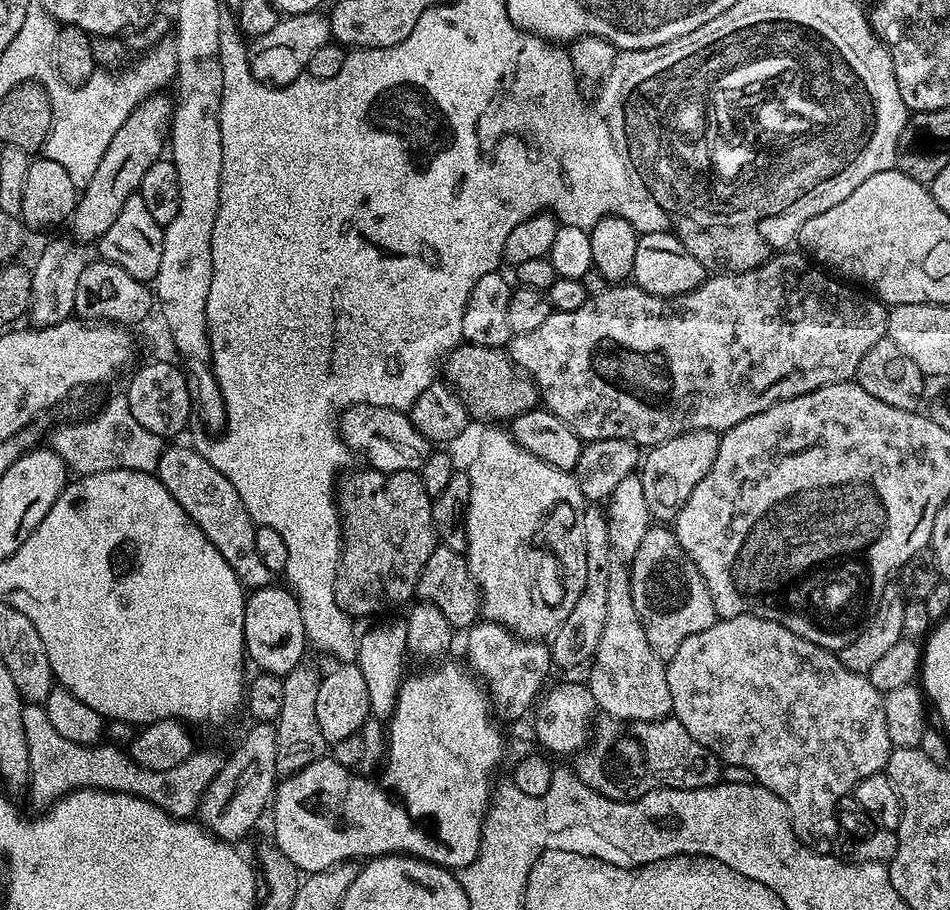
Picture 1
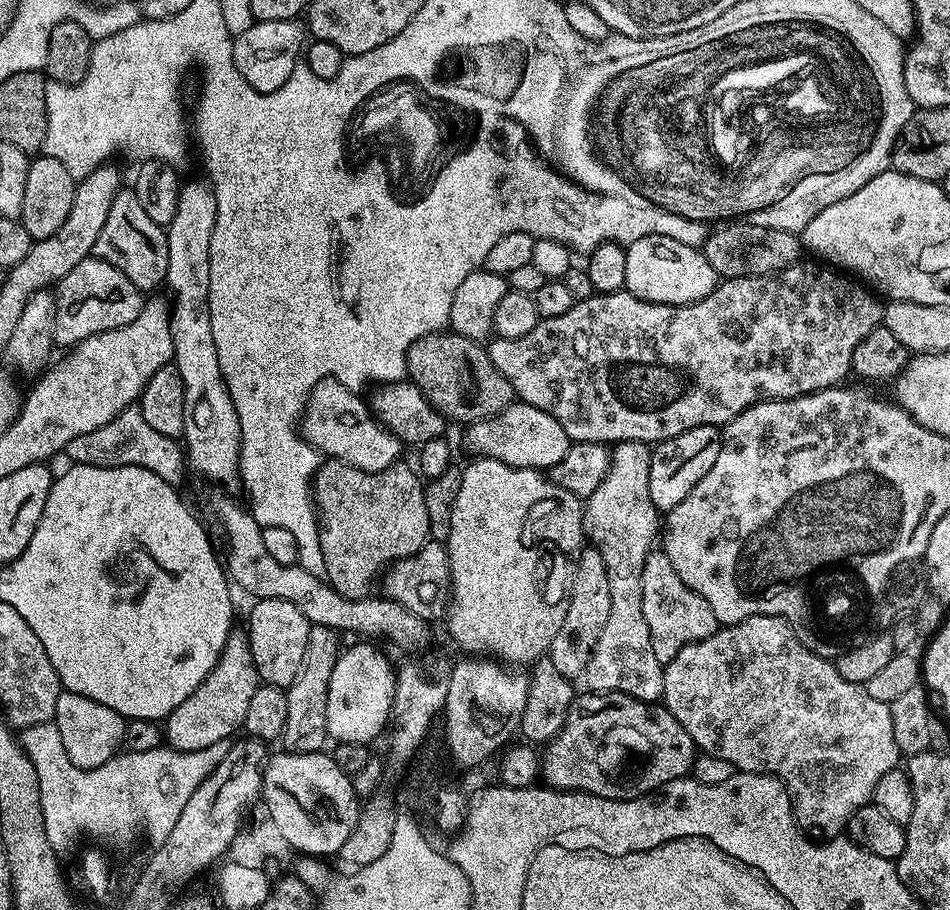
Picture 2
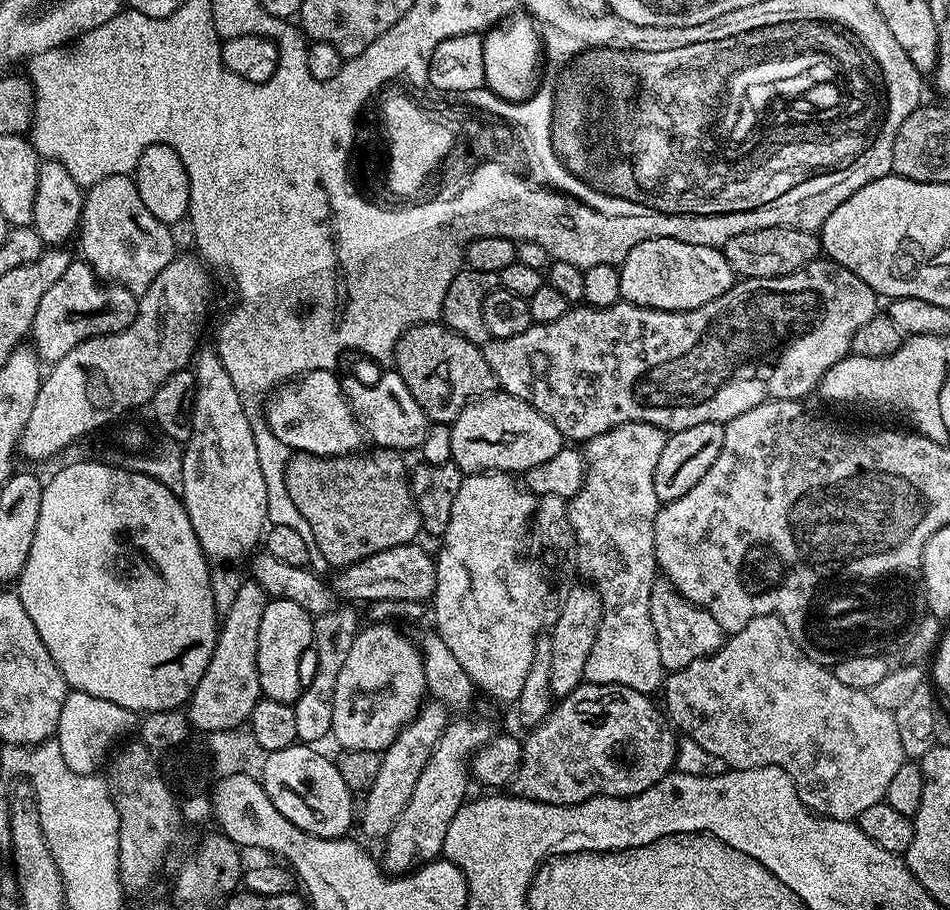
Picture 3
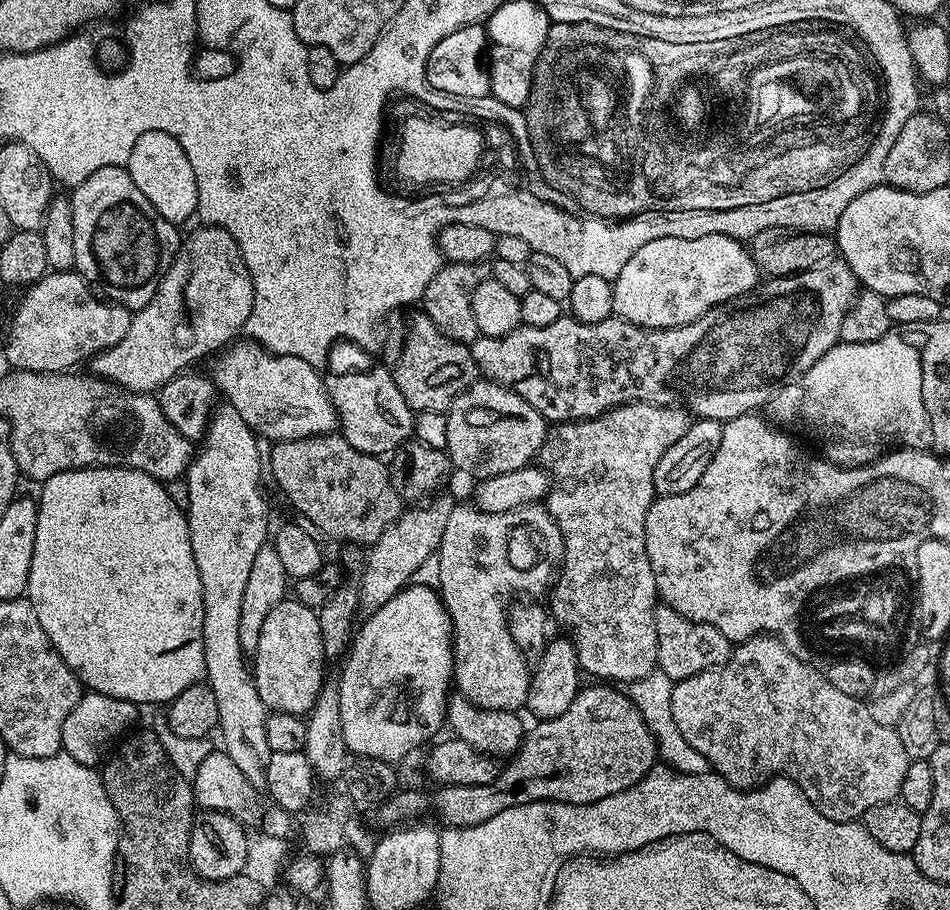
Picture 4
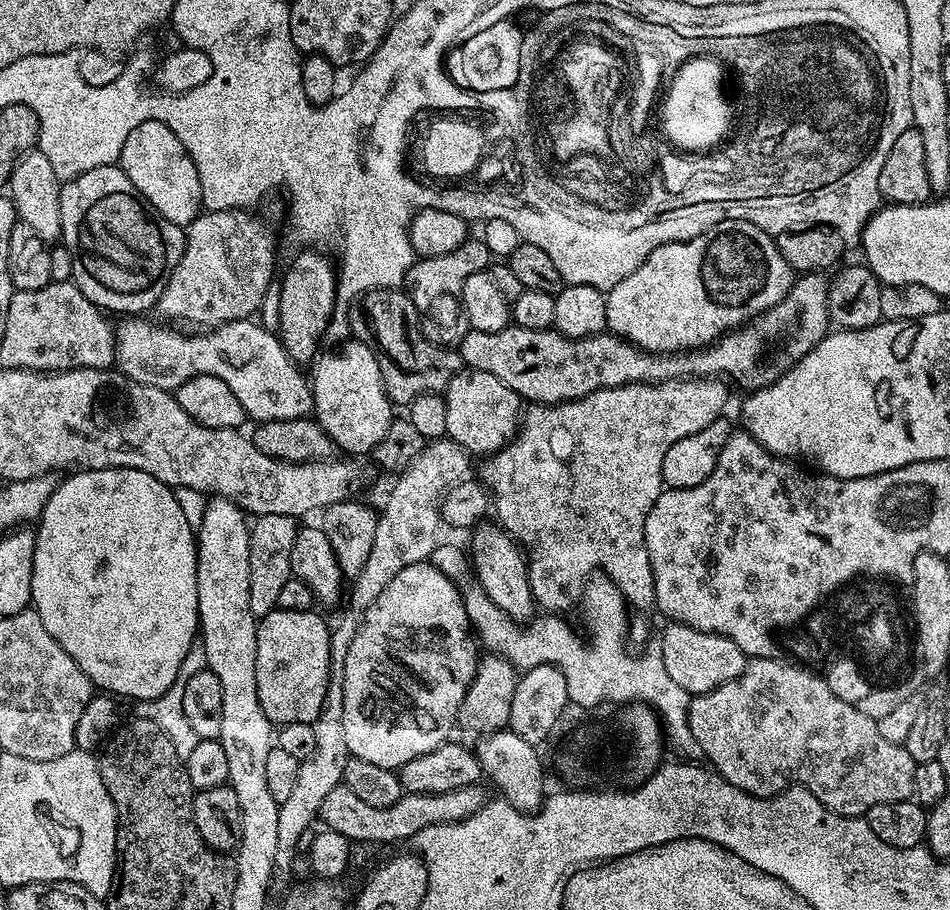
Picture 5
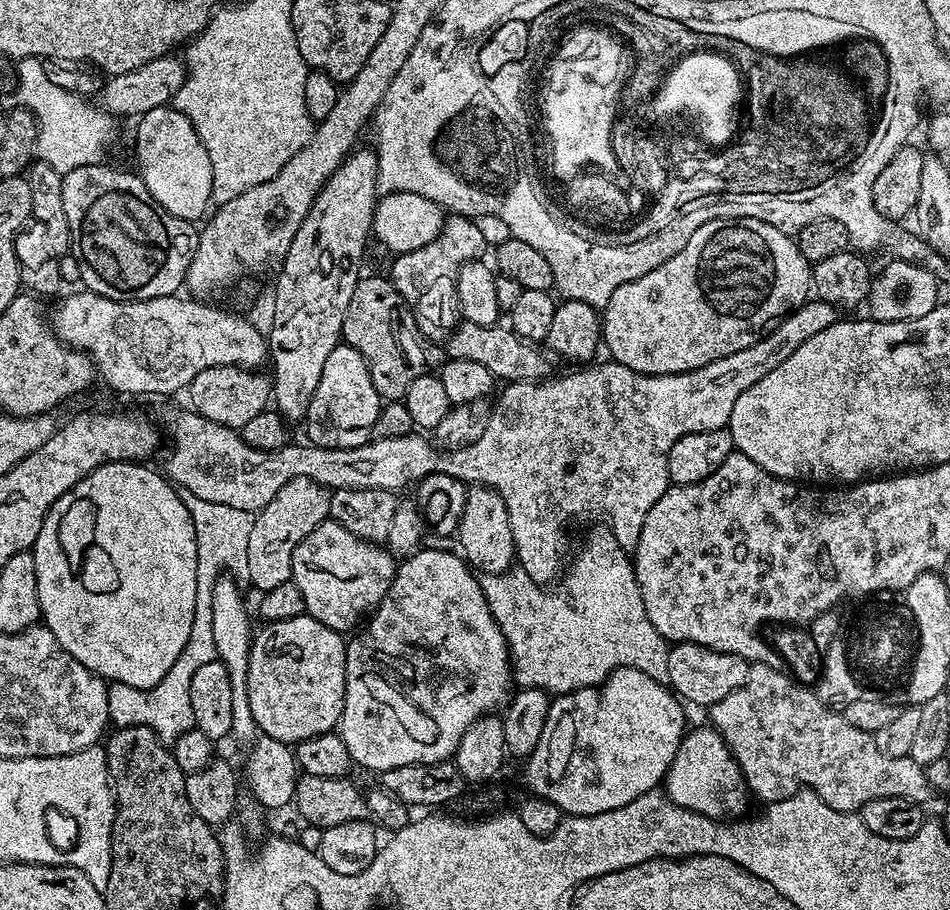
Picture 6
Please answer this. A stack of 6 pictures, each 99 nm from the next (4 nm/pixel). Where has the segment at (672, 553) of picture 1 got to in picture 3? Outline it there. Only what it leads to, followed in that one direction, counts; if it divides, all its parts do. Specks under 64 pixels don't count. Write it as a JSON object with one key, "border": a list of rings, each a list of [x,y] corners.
{"border":[[[657,578],[650,586],[650,622],[654,622],[654,634],[658,642],[658,655],[662,657],[662,666],[665,673],[671,674],[690,666],[690,662],[698,662],[698,658],[706,658],[714,654],[722,647],[726,639],[726,634],[718,622],[706,610],[694,606],[682,594],[678,594],[676,587],[670,581]]]}

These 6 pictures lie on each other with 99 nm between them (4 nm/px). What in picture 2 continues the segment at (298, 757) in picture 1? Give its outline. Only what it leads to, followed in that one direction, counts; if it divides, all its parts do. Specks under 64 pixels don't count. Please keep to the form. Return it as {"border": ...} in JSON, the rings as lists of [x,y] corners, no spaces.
{"border":[[[311,625],[308,629],[308,637],[306,638],[306,654],[302,658],[302,666],[298,670],[298,678],[294,678],[294,682],[286,689],[286,730],[282,730],[279,743],[282,745],[283,751],[297,752],[298,754],[306,754],[307,752],[319,752],[325,747],[324,743],[329,743],[330,737],[326,730],[326,694],[330,690],[330,674],[334,674],[334,666],[338,662],[340,653],[342,651],[341,633],[334,628],[327,628],[326,626]]]}

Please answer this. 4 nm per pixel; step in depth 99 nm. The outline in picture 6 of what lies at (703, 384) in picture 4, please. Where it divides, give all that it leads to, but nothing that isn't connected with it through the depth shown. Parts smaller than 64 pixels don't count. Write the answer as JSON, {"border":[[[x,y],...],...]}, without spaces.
{"border":[[[469,320],[457,323],[456,327],[447,333],[447,359],[478,362],[478,366],[490,370],[490,374],[500,382],[545,379],[549,375],[549,357],[546,355],[545,349],[535,343],[523,340],[519,334],[512,331],[511,327],[500,327],[499,323],[477,326],[475,322]]]}

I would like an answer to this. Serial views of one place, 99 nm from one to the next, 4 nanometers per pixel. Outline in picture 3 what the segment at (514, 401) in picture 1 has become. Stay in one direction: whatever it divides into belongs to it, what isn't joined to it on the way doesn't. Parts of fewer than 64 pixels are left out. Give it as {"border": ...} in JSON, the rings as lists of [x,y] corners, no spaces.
{"border":[[[443,323],[415,324],[398,338],[392,352],[394,370],[406,382],[406,390],[414,394],[414,402],[422,406],[429,421],[451,425],[467,404],[497,391],[494,370],[486,362],[481,345],[462,338]]]}

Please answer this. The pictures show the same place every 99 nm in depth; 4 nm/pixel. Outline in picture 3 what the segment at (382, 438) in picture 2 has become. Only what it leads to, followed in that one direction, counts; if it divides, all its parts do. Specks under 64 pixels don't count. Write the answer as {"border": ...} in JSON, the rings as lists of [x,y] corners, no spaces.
{"border":[[[332,370],[305,372],[303,376],[287,384],[281,384],[267,397],[266,422],[274,438],[278,438],[278,442],[285,444],[293,453],[309,452],[315,456],[350,456],[361,451],[360,443],[365,443],[366,437],[360,430],[360,423],[356,421],[348,399],[344,397],[341,377],[336,377],[336,374]]]}

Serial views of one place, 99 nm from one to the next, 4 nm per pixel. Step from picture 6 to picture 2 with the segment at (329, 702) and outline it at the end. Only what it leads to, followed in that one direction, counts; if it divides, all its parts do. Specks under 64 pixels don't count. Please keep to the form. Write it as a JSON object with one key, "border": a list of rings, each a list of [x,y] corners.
{"border":[[[270,598],[256,600],[253,605],[246,631],[252,647],[256,674],[263,683],[286,690],[294,682],[294,678],[298,678],[298,670],[306,654],[306,638],[310,625],[302,610],[298,610],[298,606],[290,606],[290,602]]]}

